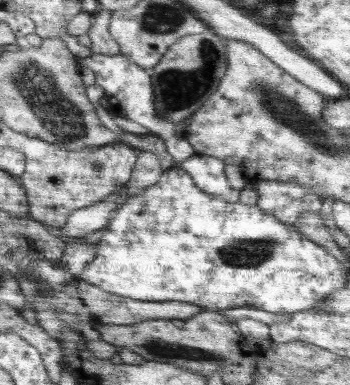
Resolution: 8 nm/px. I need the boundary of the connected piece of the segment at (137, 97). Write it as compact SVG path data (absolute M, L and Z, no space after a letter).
M93 54L82 58L81 63L95 74L95 83L105 90L104 93L109 101L112 114L136 121L147 129L149 134L151 133L163 139L167 147L173 150L171 157L177 165L195 154L194 148L186 139L176 138L175 126L170 121L156 115L152 79L146 70L139 67L129 56L125 54L115 56Z

